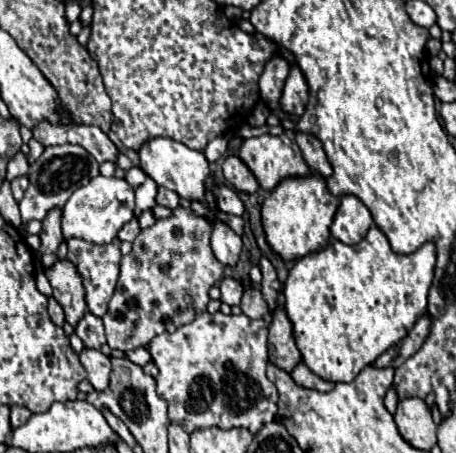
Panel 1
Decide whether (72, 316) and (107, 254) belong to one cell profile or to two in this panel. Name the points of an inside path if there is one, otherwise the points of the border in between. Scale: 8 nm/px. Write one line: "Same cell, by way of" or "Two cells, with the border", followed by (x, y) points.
Two cells, with the border (66, 260), (71, 261), (75, 265), (77, 273), (81, 276), (83, 287), (85, 288), (84, 302), (87, 302), (88, 312)

